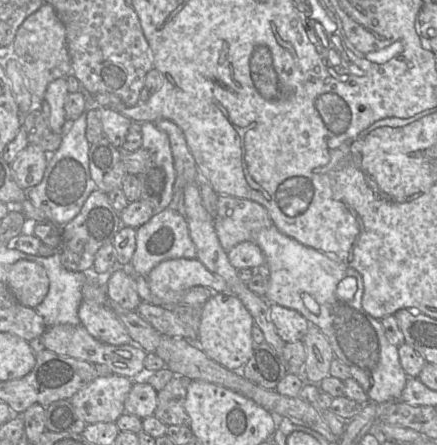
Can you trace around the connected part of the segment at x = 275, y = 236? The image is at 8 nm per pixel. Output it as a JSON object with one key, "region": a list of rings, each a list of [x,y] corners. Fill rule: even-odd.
{"region":[[[274,225],[258,231],[251,241],[263,252],[265,264],[269,269],[269,287],[264,299],[270,304],[296,310],[311,325],[318,327],[328,339],[335,357],[349,367],[351,377],[361,385],[369,401],[374,403],[398,401],[408,376],[400,364],[398,347],[387,340],[381,321],[369,315],[362,307],[364,293],[362,276],[334,254],[322,253],[305,246],[281,233]]]}

